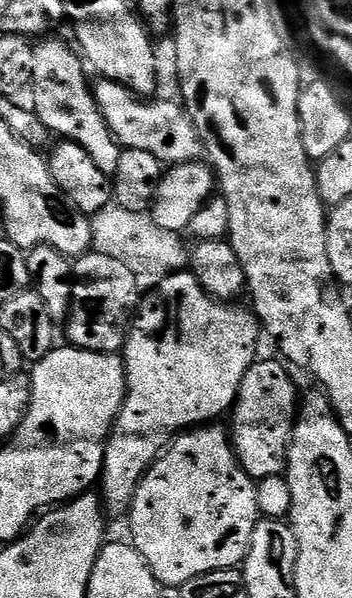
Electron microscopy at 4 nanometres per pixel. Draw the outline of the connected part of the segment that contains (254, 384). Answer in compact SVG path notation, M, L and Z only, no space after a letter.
M256 360L248 368L240 384L238 401L232 407L234 423L228 426L234 455L238 457L244 472L248 472L248 476L255 480L271 478L285 471L290 437L294 434L294 423L300 413L298 390L285 370L287 367L281 361L262 361Z

